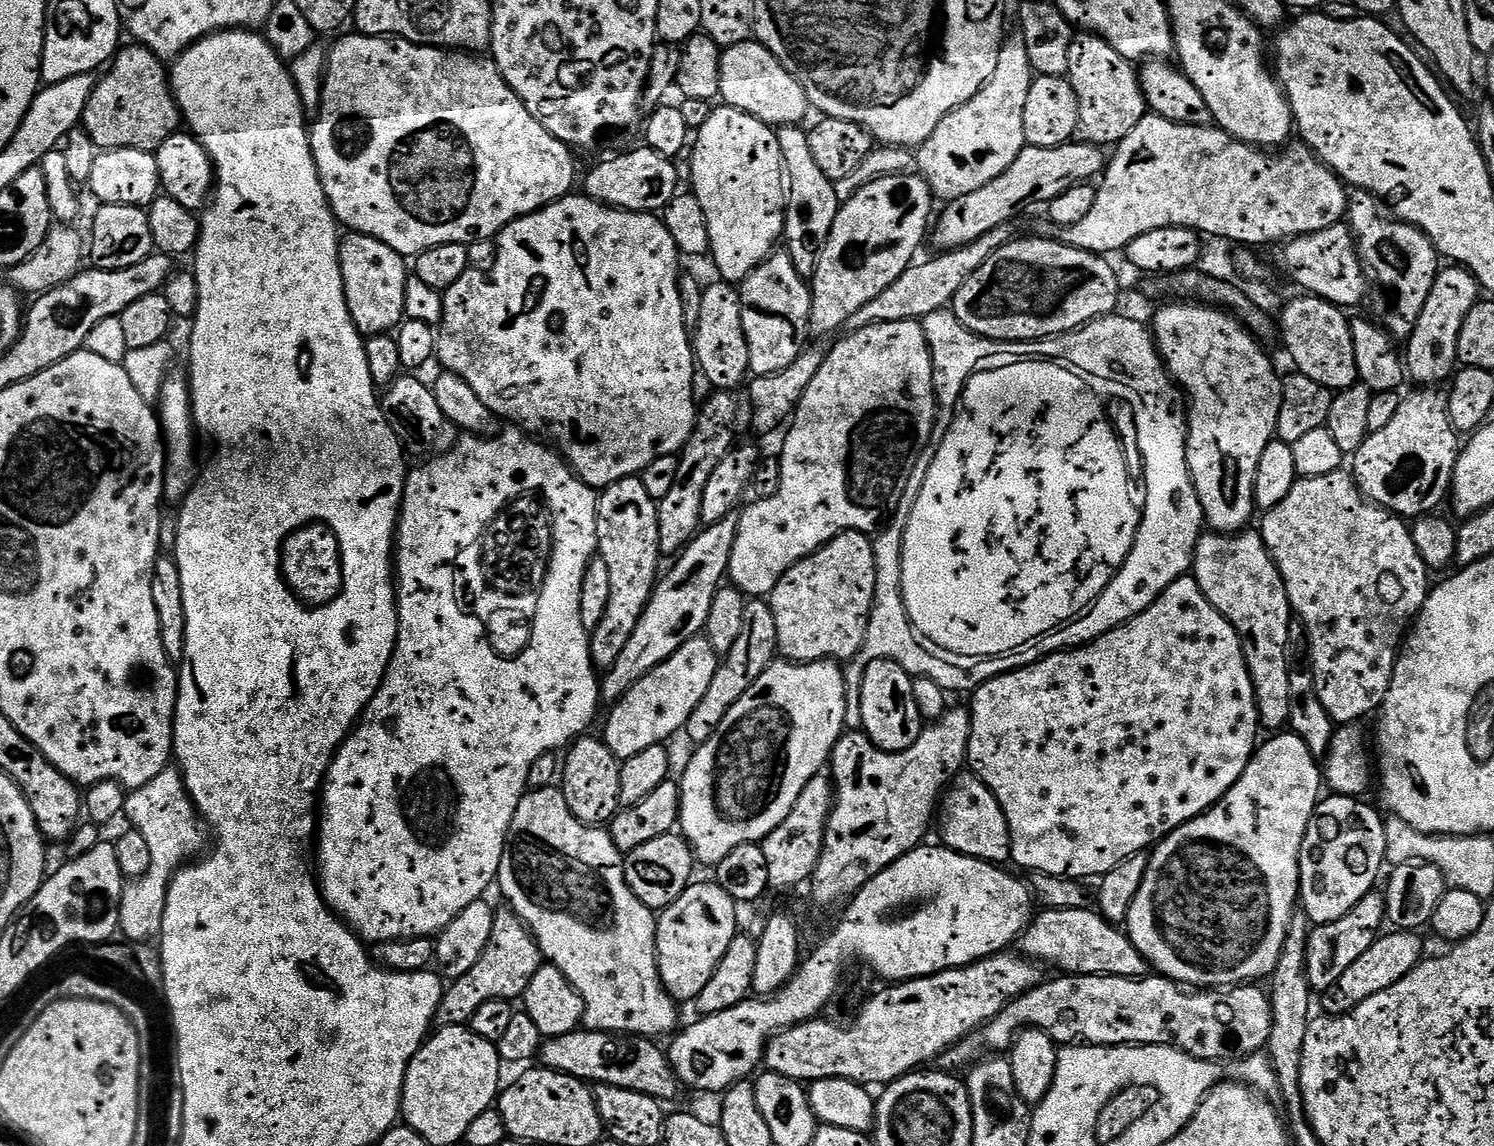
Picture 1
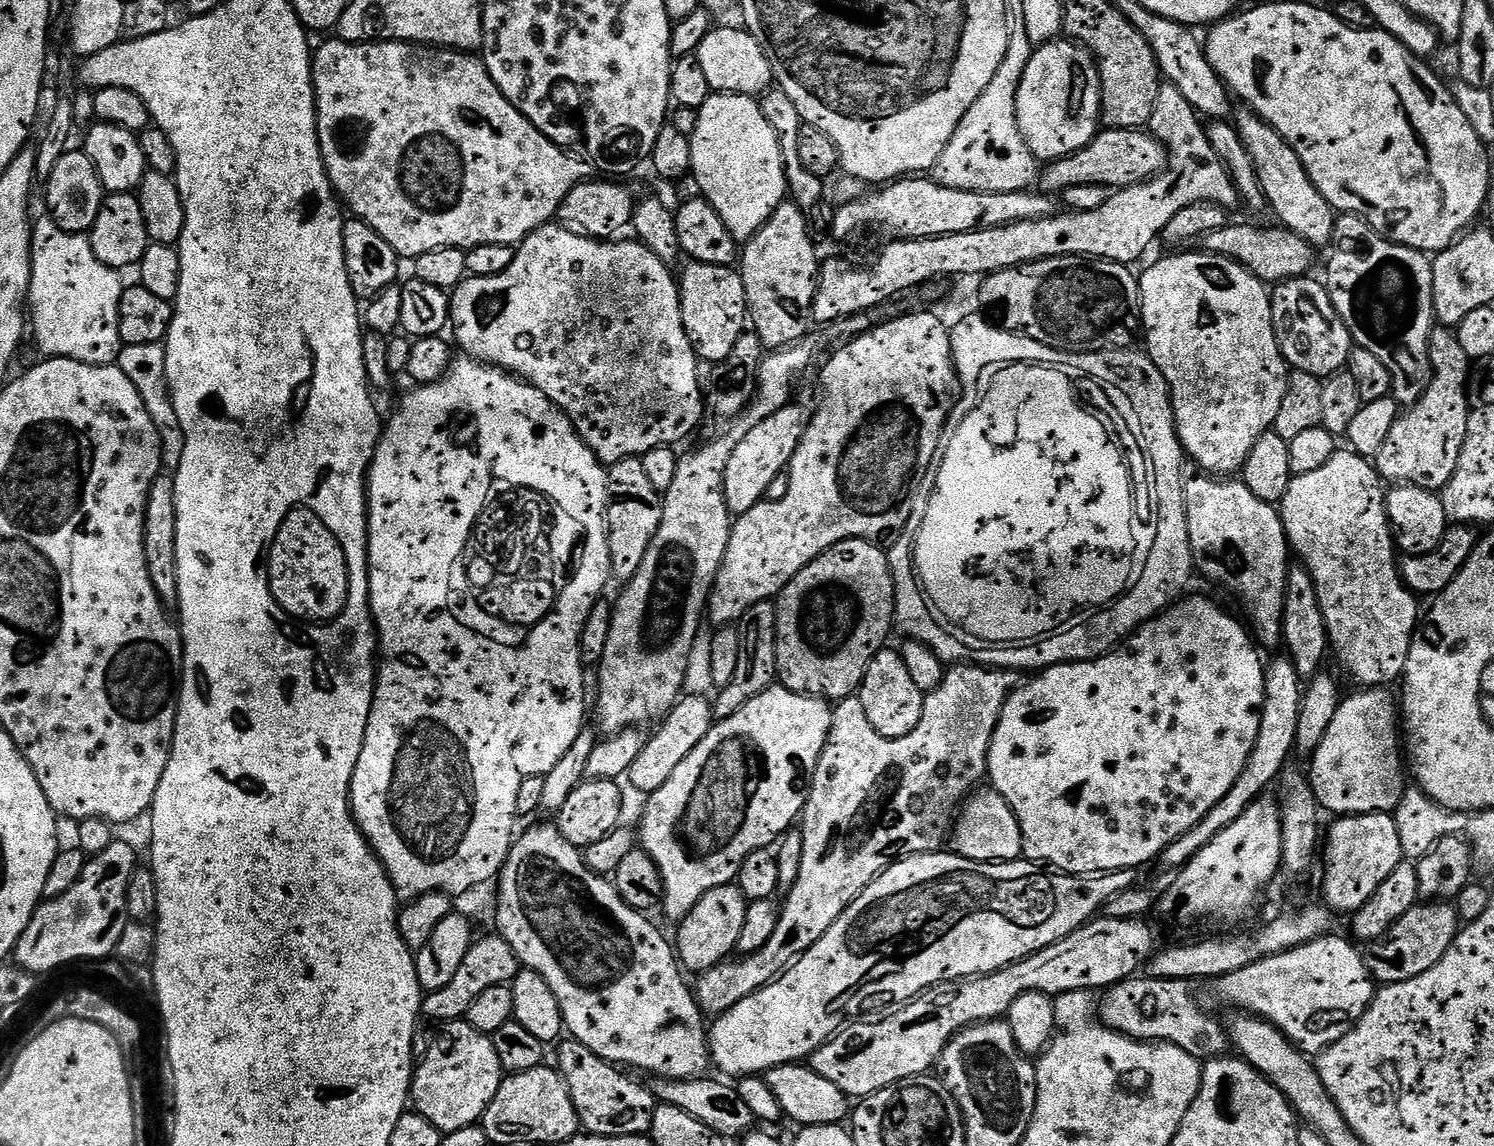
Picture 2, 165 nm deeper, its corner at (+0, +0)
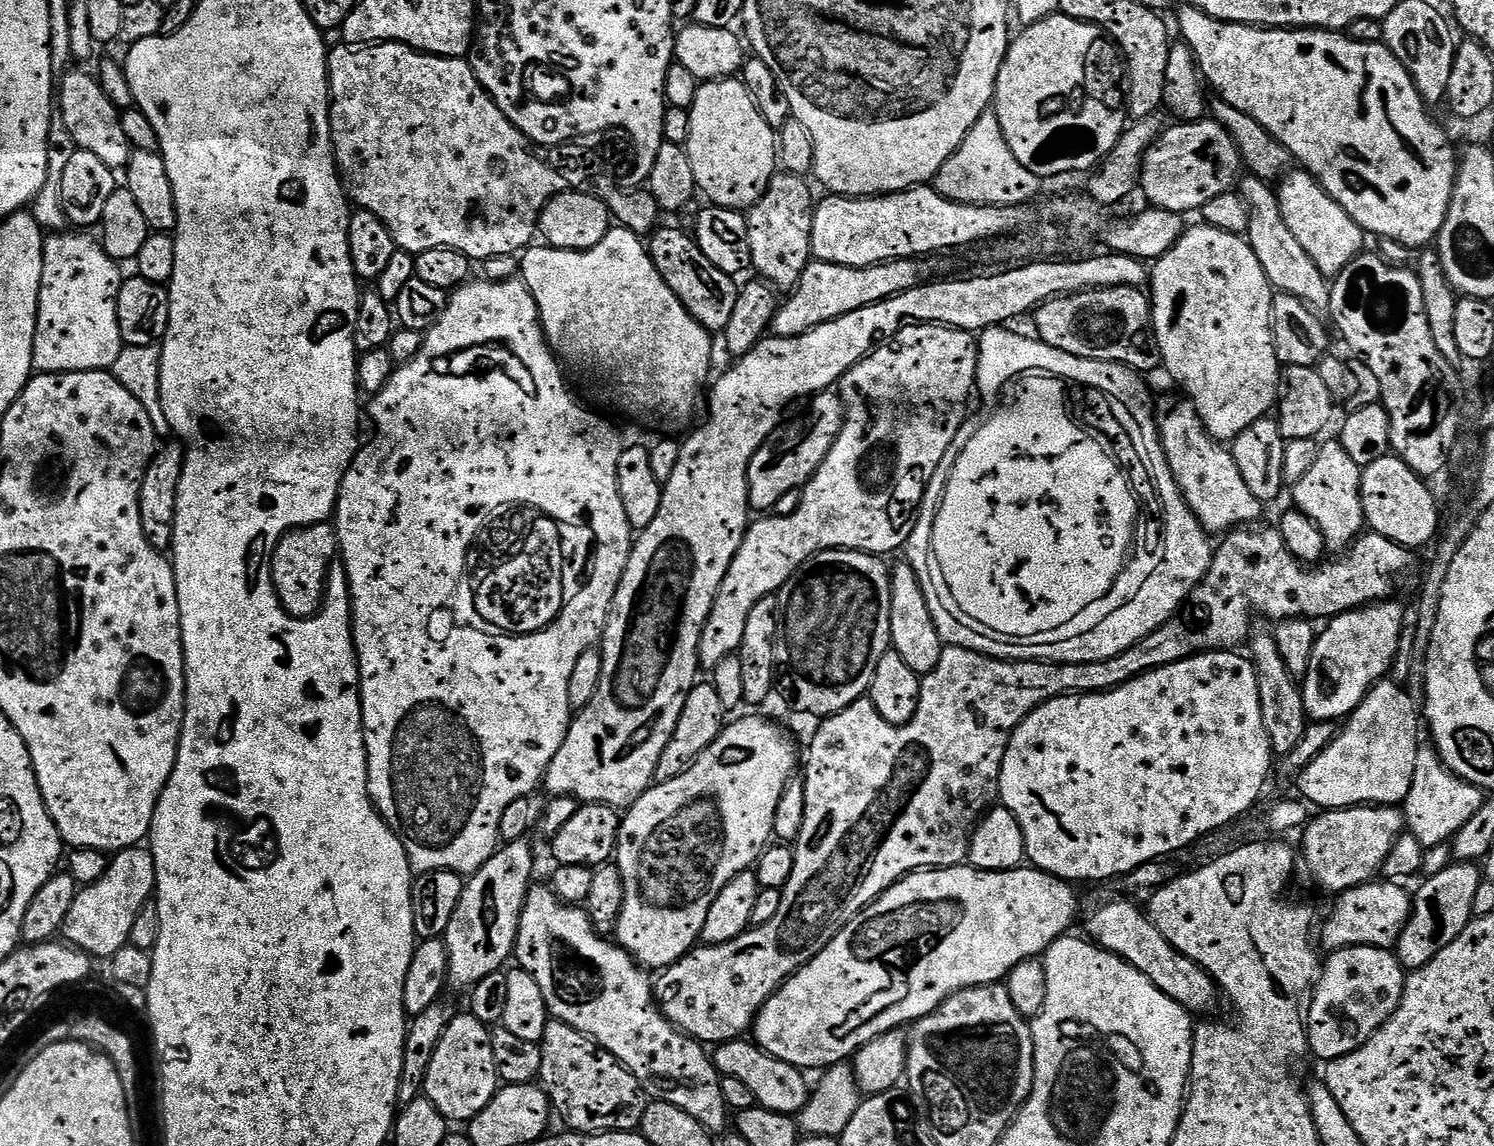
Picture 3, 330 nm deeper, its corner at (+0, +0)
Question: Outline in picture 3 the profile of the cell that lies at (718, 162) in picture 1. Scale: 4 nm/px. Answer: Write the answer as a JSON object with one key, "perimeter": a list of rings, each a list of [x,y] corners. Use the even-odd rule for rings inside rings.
{"perimeter":[[[725,78],[701,83],[689,111],[690,138],[687,142],[690,166],[694,166],[696,187],[709,196],[718,208],[747,210],[764,196],[773,176],[778,172],[778,136],[766,122],[756,100],[748,93],[743,79]]]}

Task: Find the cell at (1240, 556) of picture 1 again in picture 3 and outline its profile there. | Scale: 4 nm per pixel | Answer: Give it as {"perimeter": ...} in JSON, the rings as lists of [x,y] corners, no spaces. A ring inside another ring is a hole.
{"perimeter":[[[1172,400],[1166,401],[1164,408],[1168,413],[1164,417],[1161,415],[1158,420],[1160,441],[1172,477],[1204,531],[1209,534],[1224,534],[1237,526],[1259,521],[1261,500],[1250,494],[1250,486],[1246,486],[1246,481],[1242,479],[1238,462],[1234,462],[1231,451],[1208,432],[1199,412],[1191,406],[1176,408]]]}

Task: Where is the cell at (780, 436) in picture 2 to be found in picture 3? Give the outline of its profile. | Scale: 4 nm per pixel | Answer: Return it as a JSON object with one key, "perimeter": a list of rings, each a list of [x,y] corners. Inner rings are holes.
{"perimeter":[[[835,391],[813,392],[807,397],[808,412],[785,415],[770,438],[760,447],[748,467],[748,507],[753,513],[773,511],[778,498],[795,488],[803,489],[822,466],[844,425],[844,405]]]}

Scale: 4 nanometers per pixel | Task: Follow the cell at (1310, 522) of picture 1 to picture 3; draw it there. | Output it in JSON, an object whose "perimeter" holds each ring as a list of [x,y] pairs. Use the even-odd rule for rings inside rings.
{"perimeter":[[[1334,438],[1329,444],[1320,444],[1318,458],[1314,466],[1298,483],[1291,485],[1292,500],[1299,511],[1319,526],[1329,549],[1347,549],[1348,545],[1365,531],[1364,506],[1360,497],[1360,474],[1362,467],[1350,458],[1341,441]]]}

